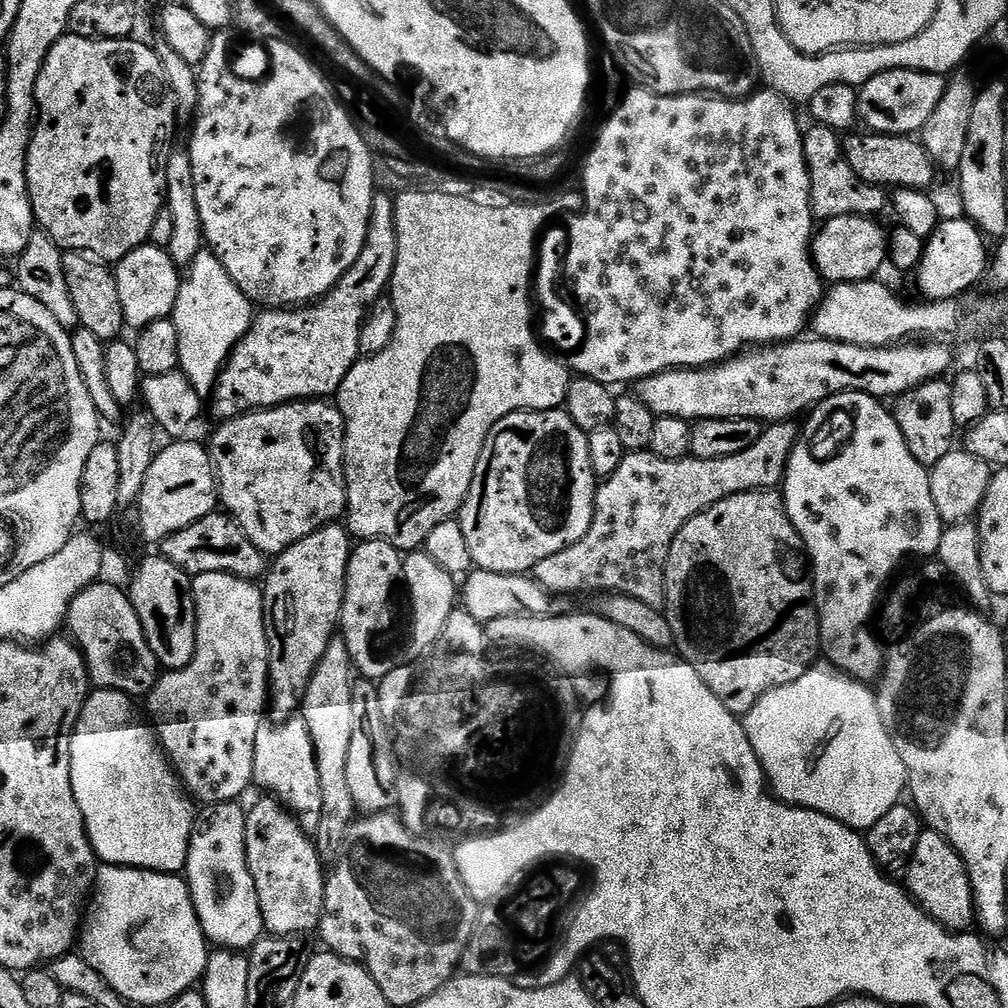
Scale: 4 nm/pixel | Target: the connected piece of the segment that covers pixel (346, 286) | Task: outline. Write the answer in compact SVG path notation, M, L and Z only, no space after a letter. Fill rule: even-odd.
M380 190L372 196L370 220L362 252L327 295L310 305L283 310L260 310L253 315L252 325L224 363L210 393L213 421L233 420L235 416L243 416L246 412L276 408L279 404L328 398L339 392L341 382L360 356L358 334L364 314L389 287L396 256L395 199L387 191Z

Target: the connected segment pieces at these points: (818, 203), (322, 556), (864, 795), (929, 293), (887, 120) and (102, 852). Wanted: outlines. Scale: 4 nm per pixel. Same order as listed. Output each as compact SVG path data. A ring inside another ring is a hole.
M812 126L803 133L804 161L810 178L810 198L812 199L813 217L821 221L842 218L843 216L875 217L875 212L886 208L885 189L862 182L858 174L846 162L844 147L839 135L827 126ZM837 136L837 137L836 137Z
M343 523L328 524L294 542L294 546L275 557L263 577L270 716L273 721L291 720L301 711L306 686L322 654L326 654L326 646L330 646L337 635L353 547Z
M813 666L802 678L762 694L742 718L744 733L762 766L765 781L783 803L829 816L853 830L866 830L901 803L900 795L905 795L908 786L906 766L898 758L886 726L882 726L875 691L831 666L820 667Z
M941 219L932 235L928 237L924 252L920 258L920 265L914 270L916 284L925 301L951 300L959 297L960 291L971 282L972 276L985 275L986 261L990 256L990 248L987 248L986 237L971 220Z
M891 68L888 72L880 72L865 84L859 85L856 93L856 115L859 123L864 123L865 129L874 132L885 132L891 136L916 134L926 122L926 118L930 118L930 114L934 112L934 106L940 101L945 87L945 77L935 72L912 72L908 68Z
M109 688L93 691L84 703L80 721L72 731L70 746L74 798L84 819L92 851L105 865L118 864L125 868L147 868L149 872L180 874L185 871L188 862L194 808L191 808L193 805L189 797L168 763L155 731L143 719L140 721L136 717L132 704L133 697Z

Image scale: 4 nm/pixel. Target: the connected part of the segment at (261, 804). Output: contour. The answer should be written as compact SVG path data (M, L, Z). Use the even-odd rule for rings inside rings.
M260 798L253 808L247 809L246 818L246 862L250 878L254 878L254 890L258 890L258 902L262 910L264 932L270 936L307 937L307 932L315 933L324 913L324 881L326 864L316 853L315 843L309 833L301 831L298 822L274 799Z

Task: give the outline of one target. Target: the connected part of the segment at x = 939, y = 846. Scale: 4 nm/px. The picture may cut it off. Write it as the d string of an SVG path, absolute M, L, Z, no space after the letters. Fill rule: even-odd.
M931 830L921 831L914 858L908 867L906 888L912 899L945 928L963 933L973 927L976 907L972 901L972 883L962 858L944 836Z

